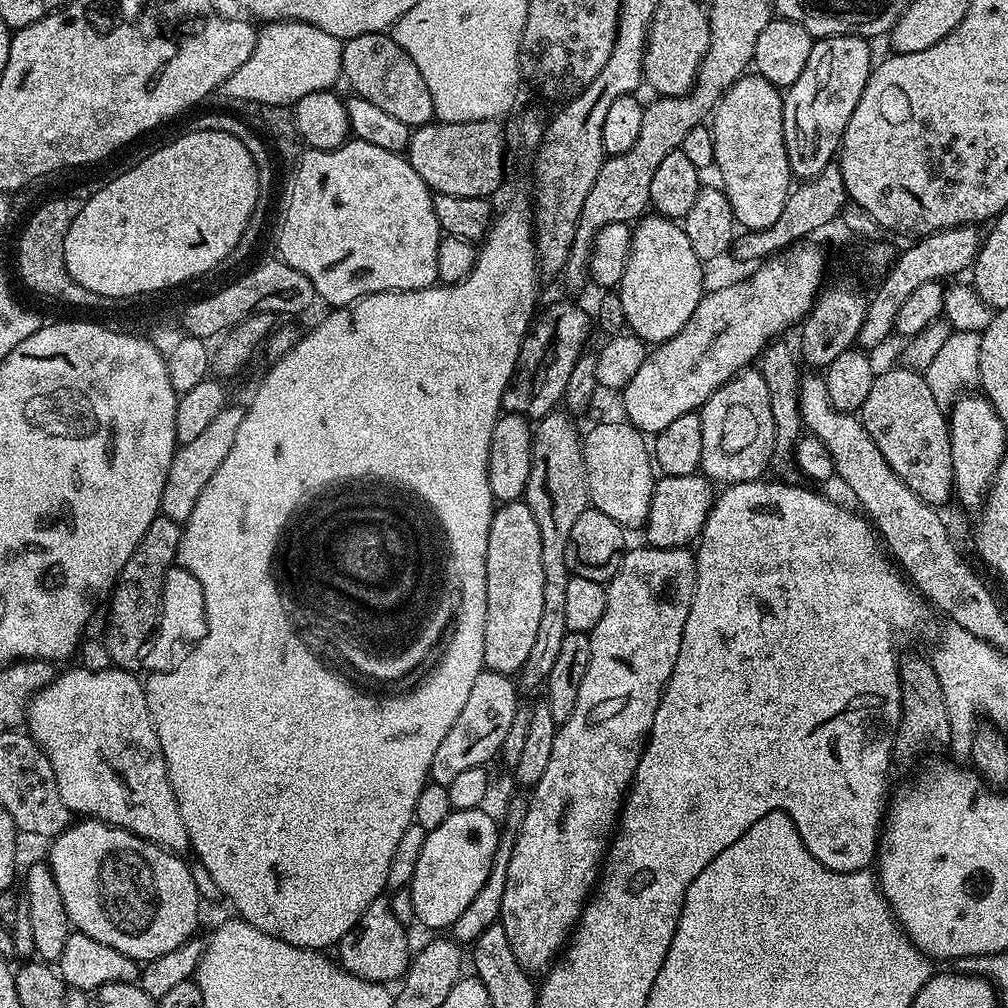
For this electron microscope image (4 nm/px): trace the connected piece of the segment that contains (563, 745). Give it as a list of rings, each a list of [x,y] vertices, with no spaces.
[[[643,546],[625,551],[619,570],[607,581],[608,597],[606,598],[606,611],[598,626],[590,634],[590,662],[586,666],[586,674],[582,678],[582,686],[578,686],[578,702],[574,702],[574,714],[566,718],[564,724],[556,729],[554,738],[554,751],[550,753],[550,762],[542,773],[542,778],[531,789],[532,801],[527,801],[524,810],[524,820],[514,836],[514,850],[510,854],[510,866],[506,866],[506,890],[502,894],[502,910],[499,924],[506,930],[506,938],[510,938],[510,946],[518,958],[518,962],[525,970],[532,968],[547,969],[557,959],[558,953],[565,947],[570,933],[575,929],[585,903],[597,883],[610,848],[610,841],[614,829],[620,819],[620,809],[624,807],[624,797],[627,796],[632,782],[632,775],[644,753],[644,746],[648,743],[648,733],[652,730],[654,714],[658,710],[658,702],[668,684],[670,674],[674,670],[674,662],[678,662],[678,650],[682,650],[682,634],[686,630],[686,614],[690,614],[690,602],[696,585],[696,557],[687,547],[683,548],[653,548]]]

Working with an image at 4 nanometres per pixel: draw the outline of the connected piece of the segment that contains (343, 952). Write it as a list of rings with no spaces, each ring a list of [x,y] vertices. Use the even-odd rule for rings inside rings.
[[[381,895],[366,908],[358,923],[337,944],[339,965],[352,976],[363,980],[376,983],[397,981],[403,977],[411,963],[412,949],[406,932],[407,927],[393,916],[391,901]]]

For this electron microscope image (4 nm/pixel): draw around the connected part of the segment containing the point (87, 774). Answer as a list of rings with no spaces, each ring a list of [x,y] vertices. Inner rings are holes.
[[[107,666],[108,668],[72,668],[69,672],[61,671],[57,675],[55,680],[52,680],[47,684],[46,687],[37,692],[35,696],[32,697],[32,701],[28,704],[28,710],[26,713],[26,728],[30,733],[33,740],[39,746],[44,753],[50,758],[50,766],[54,766],[54,778],[58,782],[58,794],[62,794],[62,802],[66,802],[66,806],[74,814],[79,814],[84,818],[91,818],[93,820],[103,820],[105,824],[117,824],[119,828],[125,828],[134,833],[134,835],[142,838],[143,840],[149,840],[155,844],[159,844],[160,847],[168,849],[170,852],[175,852],[177,854],[184,854],[189,851],[190,845],[188,843],[188,835],[186,834],[186,826],[182,822],[182,814],[178,810],[178,802],[174,798],[174,790],[170,786],[170,778],[168,777],[168,771],[166,770],[166,762],[164,761],[164,755],[162,754],[162,746],[160,745],[160,739],[158,734],[154,730],[154,722],[150,718],[150,710],[146,706],[146,694],[144,693],[144,686],[141,677],[136,677],[137,673],[132,670],[125,670],[122,668],[117,668],[115,666]]]

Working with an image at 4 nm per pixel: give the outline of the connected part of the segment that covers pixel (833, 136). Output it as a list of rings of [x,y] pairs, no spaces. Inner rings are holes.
[[[863,36],[819,37],[810,50],[810,59],[806,61],[806,70],[802,70],[798,82],[791,84],[783,93],[784,145],[793,177],[799,178],[801,181],[811,180],[820,172],[825,172],[839,153],[840,140],[850,122],[850,114],[854,114],[854,106],[858,106],[858,98],[862,98],[862,90],[874,67],[872,48],[868,44],[871,43]]]

